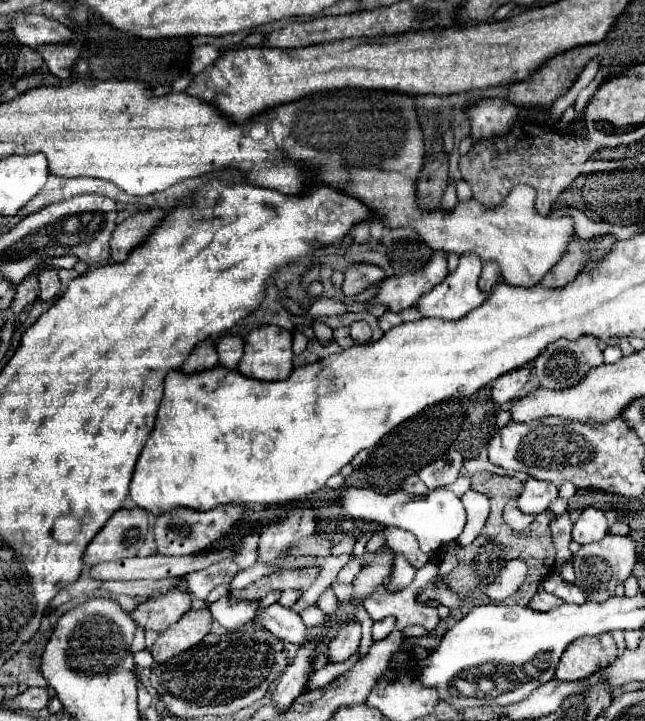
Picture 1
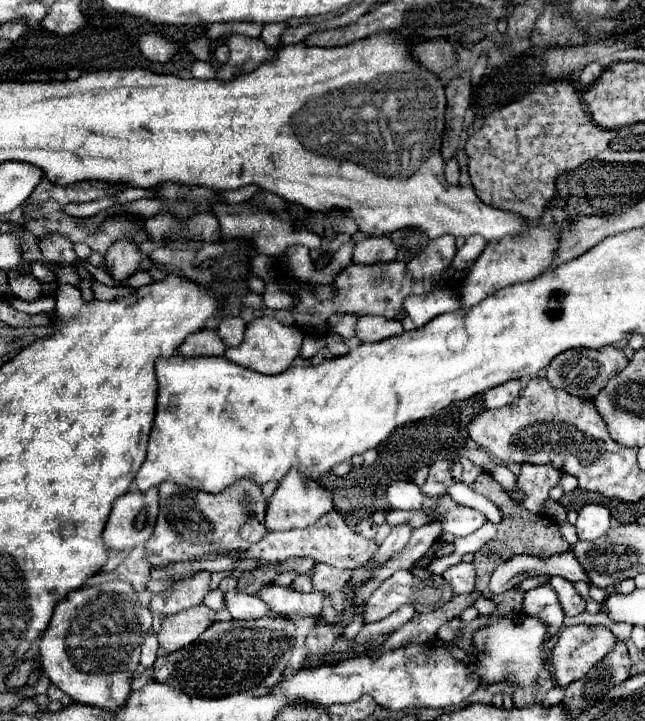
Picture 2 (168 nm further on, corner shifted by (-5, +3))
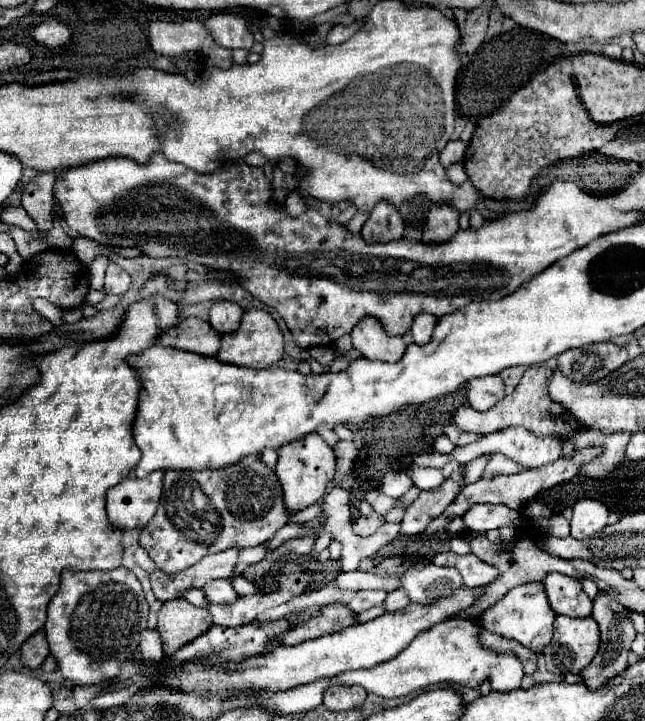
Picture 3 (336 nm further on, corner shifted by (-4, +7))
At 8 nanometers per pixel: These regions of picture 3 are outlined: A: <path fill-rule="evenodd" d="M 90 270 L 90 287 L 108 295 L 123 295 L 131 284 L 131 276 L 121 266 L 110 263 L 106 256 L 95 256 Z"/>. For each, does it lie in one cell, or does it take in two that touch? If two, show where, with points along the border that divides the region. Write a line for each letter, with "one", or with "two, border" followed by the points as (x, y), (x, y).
A: two, border (110, 263), (103, 272), (104, 290)

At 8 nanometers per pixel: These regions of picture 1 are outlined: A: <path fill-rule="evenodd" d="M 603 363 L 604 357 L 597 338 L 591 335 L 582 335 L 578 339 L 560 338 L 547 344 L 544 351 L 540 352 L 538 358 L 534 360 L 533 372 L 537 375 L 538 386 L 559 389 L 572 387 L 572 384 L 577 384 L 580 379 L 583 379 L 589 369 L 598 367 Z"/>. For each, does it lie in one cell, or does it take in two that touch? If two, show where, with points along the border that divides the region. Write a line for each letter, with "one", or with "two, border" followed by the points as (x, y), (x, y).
A: one

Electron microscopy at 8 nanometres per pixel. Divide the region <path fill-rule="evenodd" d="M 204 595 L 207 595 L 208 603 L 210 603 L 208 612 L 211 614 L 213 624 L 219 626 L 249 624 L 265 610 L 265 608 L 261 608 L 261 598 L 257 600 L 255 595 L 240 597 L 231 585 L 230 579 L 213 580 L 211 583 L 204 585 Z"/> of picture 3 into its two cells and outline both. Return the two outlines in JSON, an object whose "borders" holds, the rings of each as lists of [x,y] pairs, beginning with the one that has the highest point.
{"borders":[[[[230,579],[213,580],[204,585],[204,595],[207,595],[208,603],[214,604],[231,604],[240,597],[231,585]]],[[[255,595],[251,596],[241,596],[236,602],[231,604],[214,604],[210,603],[208,607],[208,612],[210,612],[211,617],[213,619],[213,624],[219,626],[241,626],[246,625],[255,620],[258,615],[263,612],[265,608],[261,608],[261,598],[257,600]]]]}

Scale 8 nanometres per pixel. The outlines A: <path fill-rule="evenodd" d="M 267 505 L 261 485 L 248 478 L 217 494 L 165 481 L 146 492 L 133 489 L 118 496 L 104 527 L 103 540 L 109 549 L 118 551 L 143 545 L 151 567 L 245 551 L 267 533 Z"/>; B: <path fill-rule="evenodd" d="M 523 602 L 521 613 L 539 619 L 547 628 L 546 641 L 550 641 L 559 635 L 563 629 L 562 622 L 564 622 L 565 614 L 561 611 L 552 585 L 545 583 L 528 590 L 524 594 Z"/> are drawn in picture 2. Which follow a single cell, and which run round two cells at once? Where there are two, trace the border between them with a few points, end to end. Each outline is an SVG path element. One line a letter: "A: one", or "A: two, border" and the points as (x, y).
A: two, border (159, 487), (158, 513), (152, 533), (143, 545)
B: one

